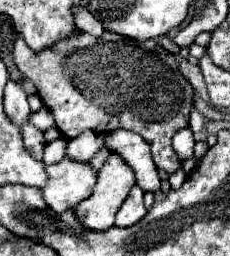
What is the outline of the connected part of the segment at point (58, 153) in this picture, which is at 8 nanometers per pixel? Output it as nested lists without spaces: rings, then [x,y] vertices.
[[[58,139],[58,141],[52,141],[52,143],[46,143],[44,147],[44,163],[52,163],[52,161],[62,161],[66,155],[66,149],[64,149],[64,143]]]

